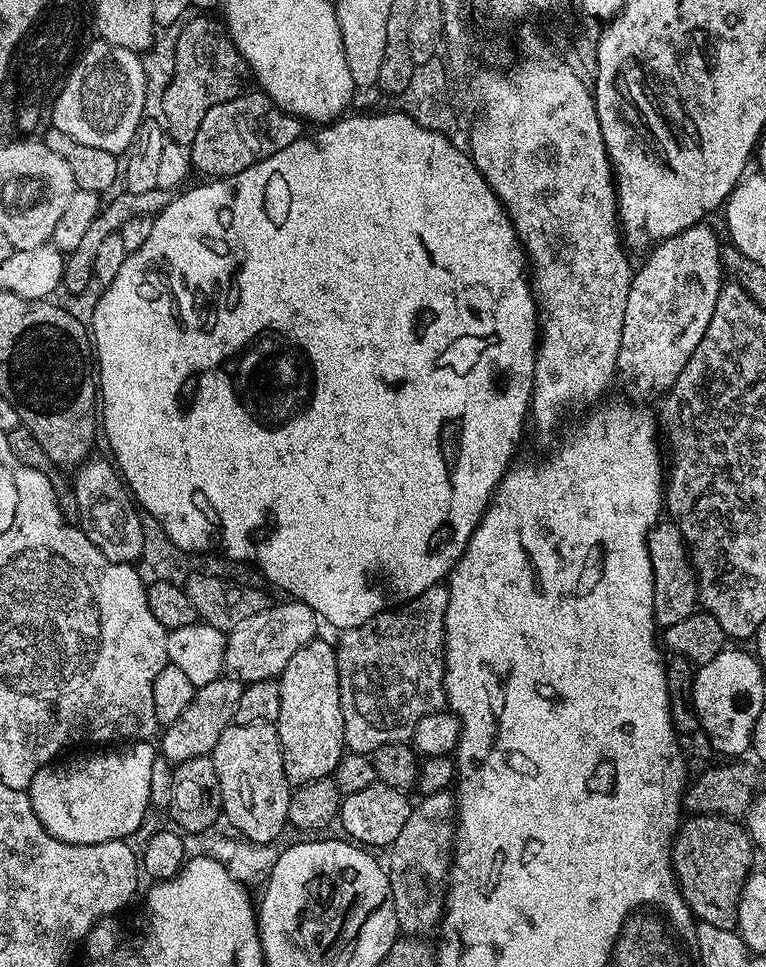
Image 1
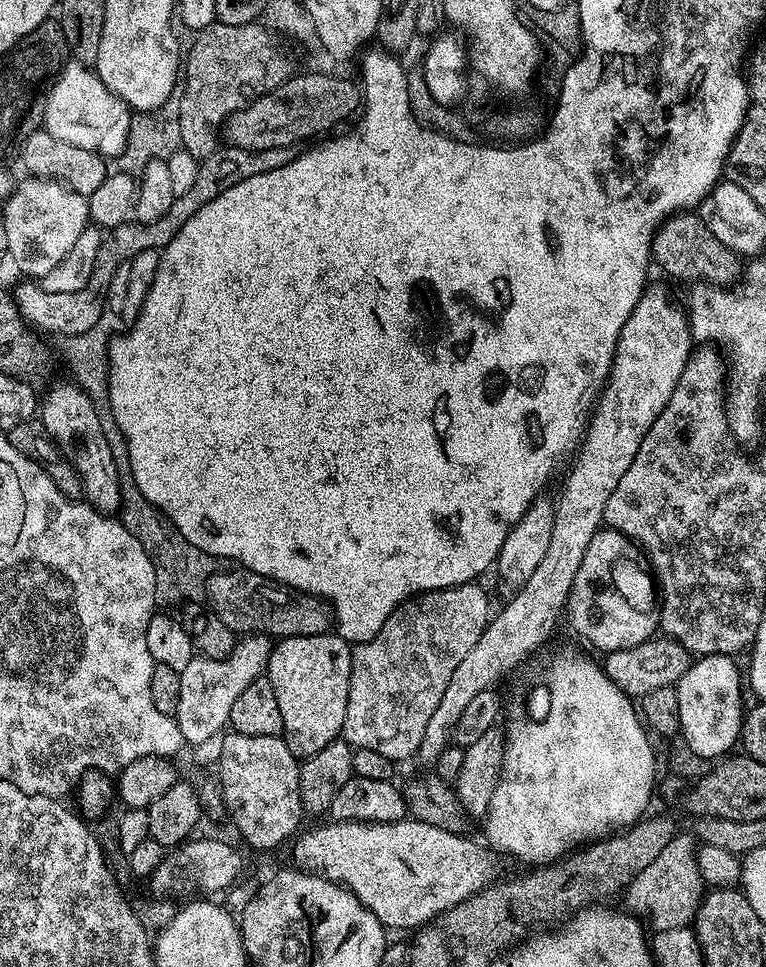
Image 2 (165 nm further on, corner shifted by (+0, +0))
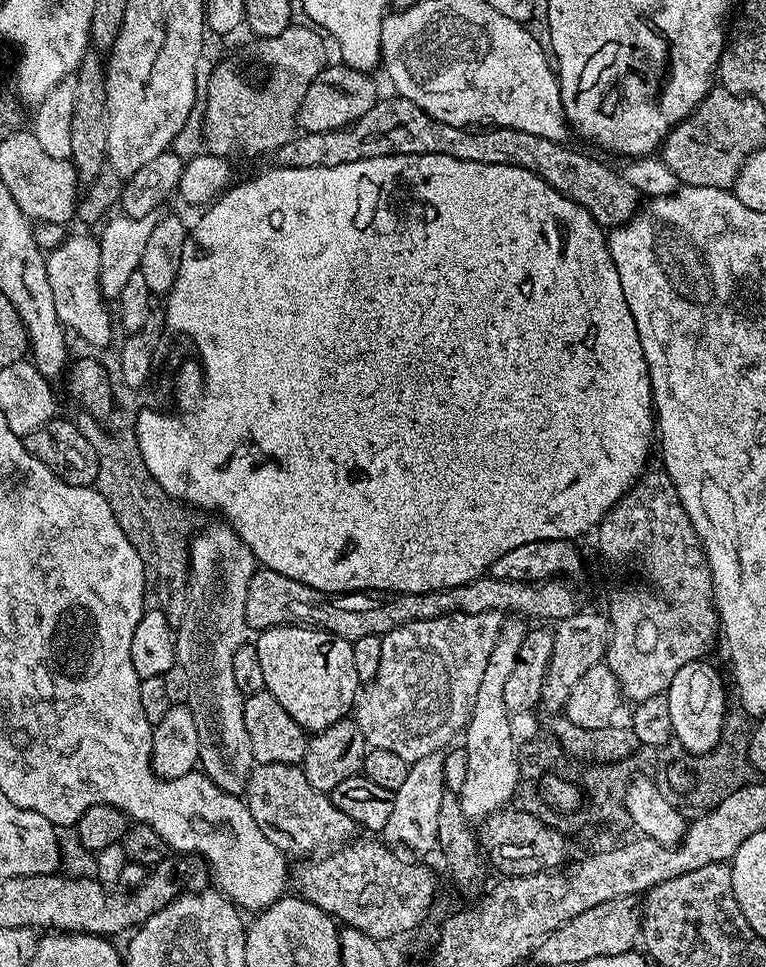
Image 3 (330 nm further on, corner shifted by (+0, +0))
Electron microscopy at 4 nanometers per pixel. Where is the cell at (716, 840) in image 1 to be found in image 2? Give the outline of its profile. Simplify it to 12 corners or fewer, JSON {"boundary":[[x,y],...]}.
{"boundary":[[673,836],[626,889],[653,933],[687,928],[706,891],[697,841]]}

